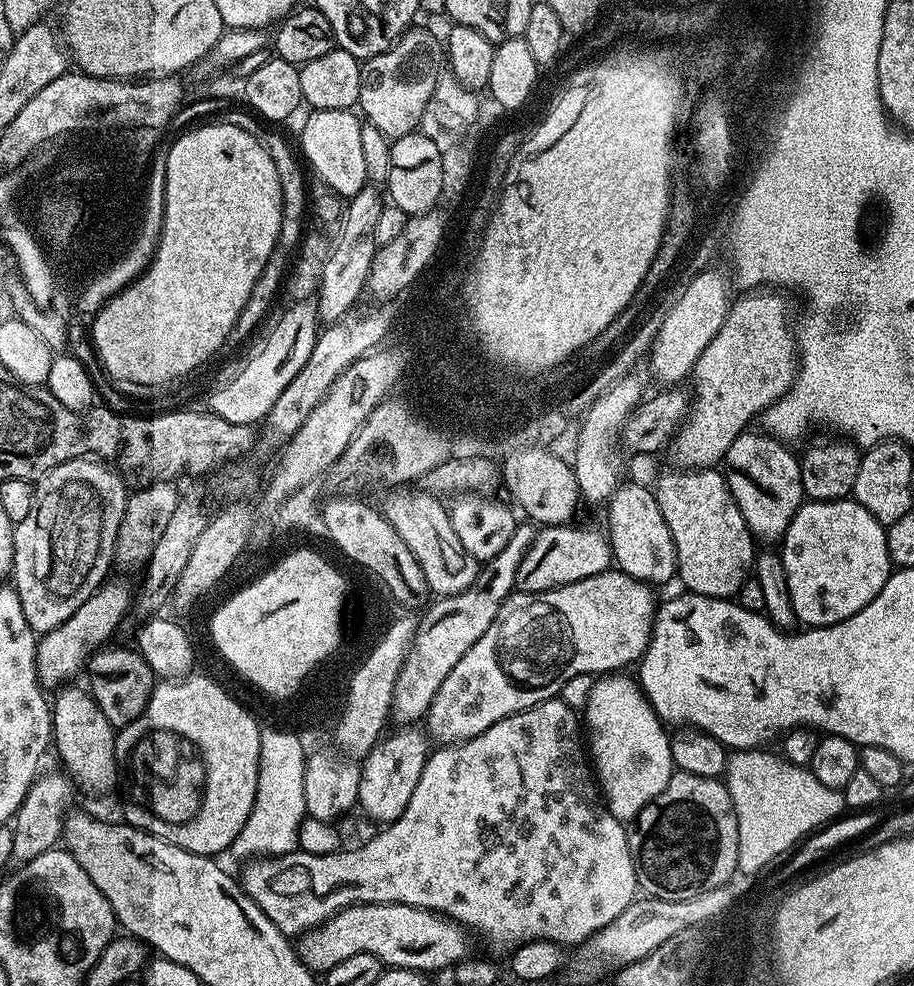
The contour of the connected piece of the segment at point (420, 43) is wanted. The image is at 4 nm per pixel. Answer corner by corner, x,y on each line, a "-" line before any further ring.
416,31
405,32
393,48
363,61
360,69
359,111
367,123
382,130
392,142
419,129
438,77
436,48
426,33

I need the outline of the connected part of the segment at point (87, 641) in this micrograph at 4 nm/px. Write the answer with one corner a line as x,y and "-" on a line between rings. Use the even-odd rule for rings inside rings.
105,582
62,626
43,633
36,645
36,672
45,689
56,690
61,687
76,671
85,667
89,655
107,645
116,632
116,627
124,620
128,607
132,604
132,592
124,584

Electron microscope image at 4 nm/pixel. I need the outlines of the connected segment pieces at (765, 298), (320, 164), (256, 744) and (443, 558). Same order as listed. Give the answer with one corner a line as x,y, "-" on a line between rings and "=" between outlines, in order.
752,290
741,300
733,299
722,330
714,334
710,346
702,350
694,369
696,392
690,415
674,438
674,448
680,451
681,465
692,468
710,468
719,465
730,450
734,438
749,427
752,419
763,414
772,404
777,404
792,387
798,371
798,340
792,337
788,325
788,304
776,290
=
317,108
307,113
304,129
300,132
300,148
307,167
324,180
325,186
340,198
356,196
368,184
366,161
362,155
362,120
355,111
347,108
326,110
=
189,674
183,678
164,678
157,683
150,694
150,702
146,702
146,710
142,710
142,714
134,722
130,722
125,728
119,729
116,737
116,754
124,754
146,730
150,728
174,728
180,730
184,734
188,734
190,738
194,738
206,754
206,758
212,762
218,762
218,774
224,774
224,790
220,784
218,790
218,816
204,816
198,818
194,822
198,824
188,824
188,828
172,828
166,834
166,842
170,842
174,846
178,846
178,842
190,842
184,844
182,850
190,850
199,856
215,857
216,852
228,852
238,834
246,825
246,820
251,814
251,808
255,804
256,787
259,780
259,762
260,762
260,731
261,725
256,725
256,720
219,684
219,679
211,680
208,676
196,676
197,674
=
392,486
387,491
389,492
385,494
384,501
379,501
378,507
390,522
390,526
394,526
398,538
402,538
402,542
406,542
406,546
410,546
410,554
414,554
418,566
422,566
422,574
428,583
429,593
437,592
435,595
443,598
471,588
478,571
478,562
469,554
466,546
462,546
458,534
454,534
452,513
446,504
443,504
438,497
423,492
420,486

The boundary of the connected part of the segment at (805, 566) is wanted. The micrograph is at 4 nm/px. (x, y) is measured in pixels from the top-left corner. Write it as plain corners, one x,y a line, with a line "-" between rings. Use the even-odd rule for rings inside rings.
854,498
843,500
808,500
800,505
790,526
782,537
782,555
786,566
786,586
790,586
790,602
801,625
825,628
842,622
862,606
866,606
886,586
894,565
888,553
888,534
885,525
879,524

